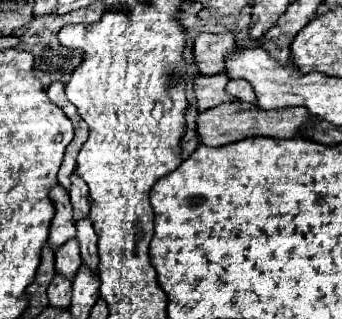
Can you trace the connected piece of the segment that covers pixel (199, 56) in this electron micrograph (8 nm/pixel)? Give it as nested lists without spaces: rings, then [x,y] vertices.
[[[224,32],[224,34],[200,34],[196,38],[196,68],[200,74],[220,74],[224,72],[226,56],[234,52],[236,46],[236,36],[234,32]]]

